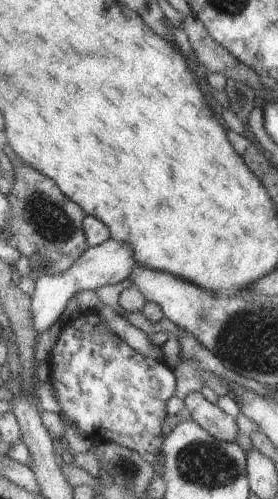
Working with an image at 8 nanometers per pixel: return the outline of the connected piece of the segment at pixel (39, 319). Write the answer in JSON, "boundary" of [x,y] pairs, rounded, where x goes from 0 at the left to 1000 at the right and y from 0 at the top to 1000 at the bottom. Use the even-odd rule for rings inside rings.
{"boundary":[[[388,479],[291,505],[284,517],[241,541],[227,541],[212,549],[165,549],[129,559],[122,563],[126,581],[108,595],[112,653],[119,653],[126,669],[133,669],[129,677],[212,641],[241,603],[270,587],[309,579],[338,583],[371,571],[435,567],[439,561],[450,561],[471,549],[471,541],[489,531],[464,493]]]}

